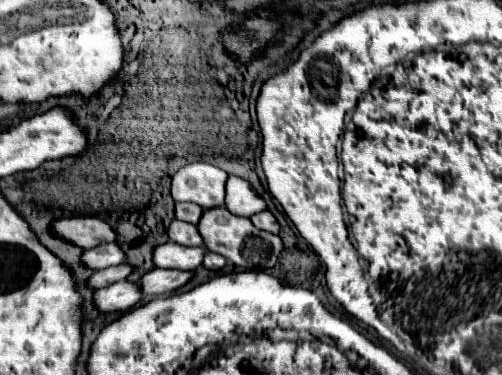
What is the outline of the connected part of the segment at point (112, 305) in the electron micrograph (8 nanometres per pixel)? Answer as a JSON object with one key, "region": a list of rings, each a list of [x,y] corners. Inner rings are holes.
{"region":[[[130,281],[112,283],[108,287],[94,291],[94,307],[102,313],[128,311],[136,303],[140,303],[140,299],[142,299],[142,295],[140,295],[138,285],[130,283]]]}

